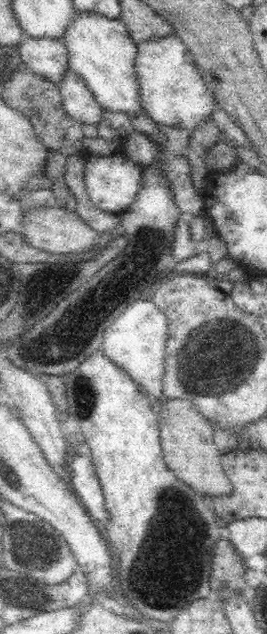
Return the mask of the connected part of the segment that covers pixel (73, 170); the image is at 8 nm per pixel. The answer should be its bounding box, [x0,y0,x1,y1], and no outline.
[65,156,123,234]

